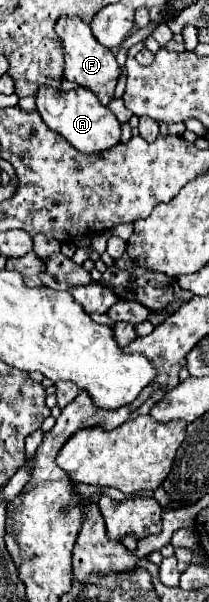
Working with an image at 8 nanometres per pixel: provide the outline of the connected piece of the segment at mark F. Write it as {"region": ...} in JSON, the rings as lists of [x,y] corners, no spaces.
{"region":[[[62,16],[56,22],[56,34],[58,34],[58,38],[62,42],[62,48],[64,48],[64,62],[66,62],[64,78],[70,80],[70,82],[78,82],[80,86],[92,88],[92,92],[100,98],[100,102],[108,104],[114,98],[114,88],[116,88],[118,74],[120,74],[114,54],[108,48],[104,48],[92,36],[90,26],[86,26],[86,22],[82,22],[80,18]]]}

